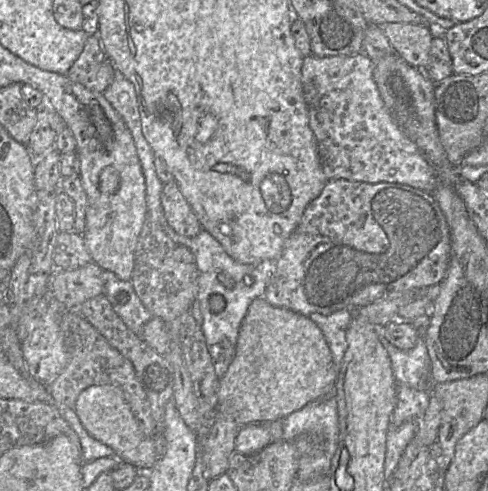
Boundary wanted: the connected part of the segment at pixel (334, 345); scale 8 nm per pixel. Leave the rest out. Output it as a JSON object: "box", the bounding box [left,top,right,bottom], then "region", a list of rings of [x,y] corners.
{"box":[310,309,352,367],"region":[[[342,309],[329,315],[313,313],[310,318],[323,332],[333,360],[339,367],[348,348],[347,329],[352,320],[351,309]]]}

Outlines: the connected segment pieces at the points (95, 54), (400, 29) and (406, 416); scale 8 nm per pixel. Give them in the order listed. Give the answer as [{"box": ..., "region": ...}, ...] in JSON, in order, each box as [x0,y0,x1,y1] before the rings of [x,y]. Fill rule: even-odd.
[{"box":[66,34,115,93],"region":[[[97,34],[87,38],[83,51],[66,76],[98,93],[103,93],[113,82],[115,69]]]},{"box":[381,23,434,69],"region":[[[412,23],[381,25],[394,51],[407,63],[425,69],[429,63],[431,42],[434,37],[429,27]]]},{"box":[391,385,430,427],"region":[[[399,385],[391,426],[398,427],[408,420],[420,419],[429,406],[430,396],[429,391]]]}]

